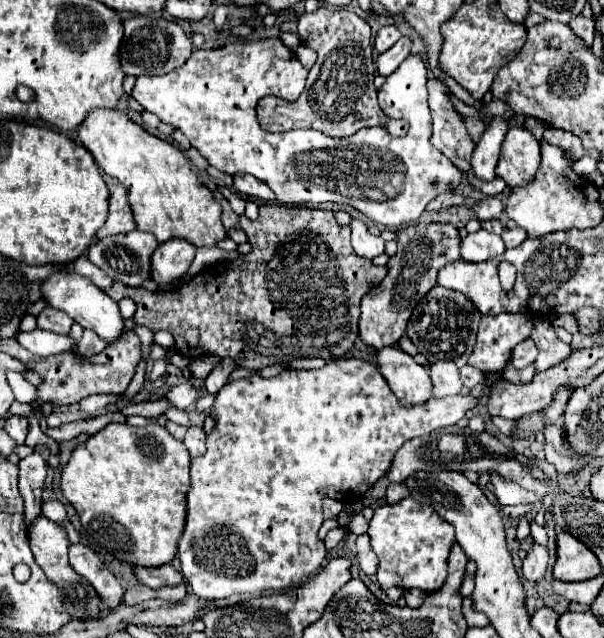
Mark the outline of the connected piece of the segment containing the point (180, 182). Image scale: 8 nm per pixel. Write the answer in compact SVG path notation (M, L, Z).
M106 107L86 115L78 127L78 137L94 155L98 167L126 187L140 231L154 233L160 243L182 237L196 247L214 247L220 239L226 239L226 229L220 221L222 207L214 201L210 189L198 181L190 169L190 159L176 145L150 135L128 113Z

